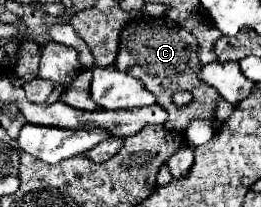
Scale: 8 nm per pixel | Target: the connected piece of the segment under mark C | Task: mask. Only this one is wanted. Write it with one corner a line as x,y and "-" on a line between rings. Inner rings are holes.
137,17
133,21
125,23
125,29
121,29
121,41
119,41
119,53
115,61
115,69
121,69
121,73
131,73
131,77
137,77
157,99
157,103
163,105
169,113
169,121
165,121
165,129
185,131
185,125
193,121
193,117
203,119
215,119
217,101
221,95
217,89
205,85
197,73
201,71
199,53
197,53
197,39
187,31
181,29
175,21
157,17
-
177,89
185,89
193,95
193,101
185,107
177,107
173,103
173,93

